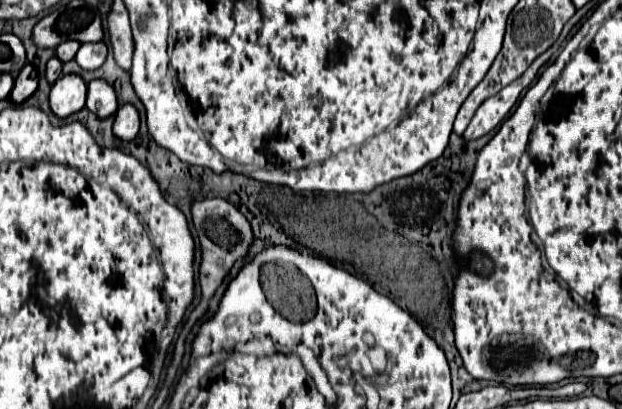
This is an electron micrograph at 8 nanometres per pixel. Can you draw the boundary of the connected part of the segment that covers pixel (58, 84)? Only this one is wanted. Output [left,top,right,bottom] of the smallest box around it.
[50,74,86,118]

